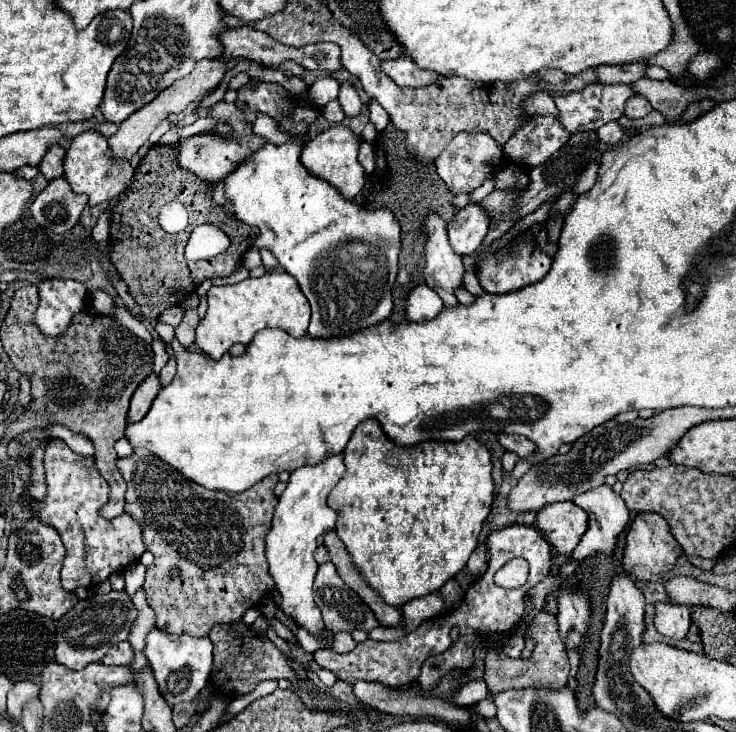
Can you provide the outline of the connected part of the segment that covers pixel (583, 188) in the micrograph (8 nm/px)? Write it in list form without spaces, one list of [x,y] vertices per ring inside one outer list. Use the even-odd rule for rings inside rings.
[[[591,163],[579,176],[579,180],[573,185],[573,188],[569,188],[565,192],[575,192],[576,194],[582,194],[589,191],[597,181],[599,164]]]

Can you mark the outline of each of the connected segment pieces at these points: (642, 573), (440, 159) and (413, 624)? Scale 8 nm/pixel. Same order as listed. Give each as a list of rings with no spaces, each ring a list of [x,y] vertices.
[[[639,512],[635,514],[625,542],[623,552],[623,570],[633,580],[661,580],[677,562],[677,558],[683,554],[679,542],[671,534],[669,522],[657,514],[657,512]]]
[[[461,132],[437,156],[435,166],[437,166],[439,178],[451,188],[451,192],[461,194],[461,192],[471,192],[471,190],[479,188],[483,184],[485,176],[499,166],[501,158],[503,158],[501,146],[487,132]]]
[[[427,594],[417,600],[407,602],[401,612],[403,612],[403,624],[407,630],[415,630],[423,620],[433,618],[443,610],[443,600],[439,594]]]

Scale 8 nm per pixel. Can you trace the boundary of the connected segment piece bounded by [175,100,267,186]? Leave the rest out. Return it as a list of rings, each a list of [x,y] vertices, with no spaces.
[[[223,100],[213,104],[211,110],[209,110],[209,116],[215,118],[215,120],[223,120],[227,122],[233,132],[229,136],[217,136],[215,132],[201,132],[197,136],[189,136],[189,138],[183,138],[177,142],[177,166],[181,170],[187,170],[187,172],[193,172],[199,180],[211,184],[211,186],[217,186],[217,184],[223,184],[225,178],[237,170],[237,166],[241,162],[245,162],[253,152],[257,152],[259,148],[265,146],[267,138],[263,136],[257,136],[253,134],[251,130],[251,124],[247,122],[247,116],[241,108],[237,108],[235,104],[225,104]]]

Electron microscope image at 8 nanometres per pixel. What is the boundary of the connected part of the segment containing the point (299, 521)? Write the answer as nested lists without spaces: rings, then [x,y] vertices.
[[[343,454],[329,456],[315,466],[303,466],[291,472],[287,488],[279,496],[279,504],[273,516],[273,526],[267,536],[269,572],[275,580],[277,590],[281,592],[281,608],[311,634],[319,634],[325,628],[321,620],[321,612],[313,602],[313,590],[311,590],[317,572],[317,562],[313,558],[313,552],[317,548],[317,538],[327,528],[335,528],[337,516],[327,506],[327,494],[335,488],[335,484],[341,480],[343,474],[345,474]]]

